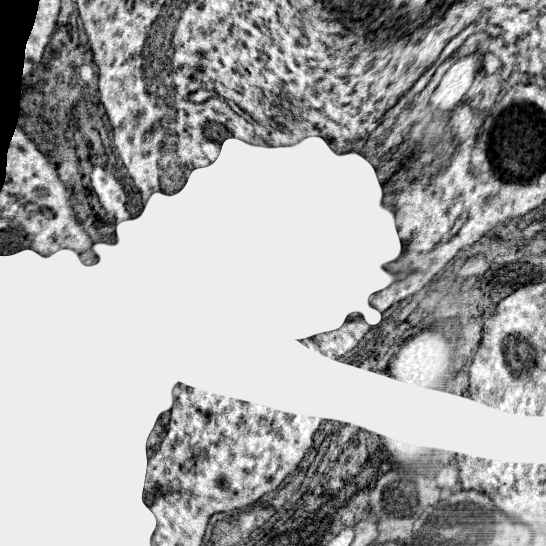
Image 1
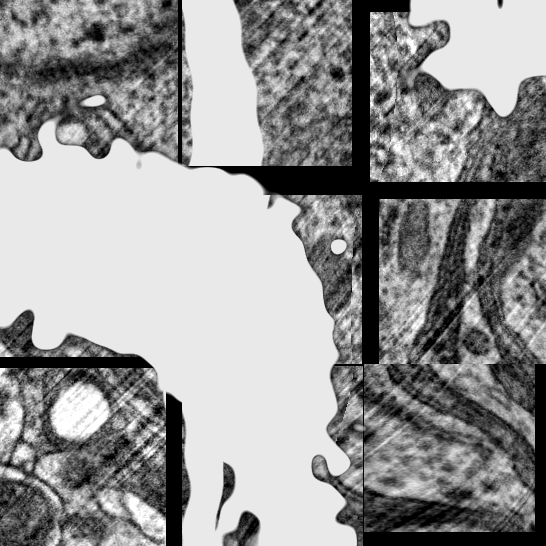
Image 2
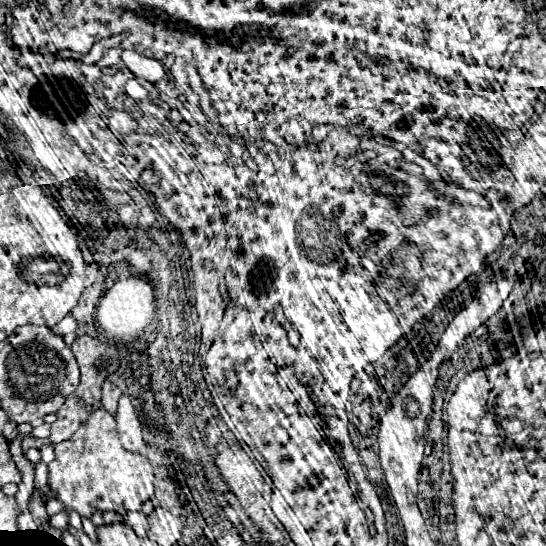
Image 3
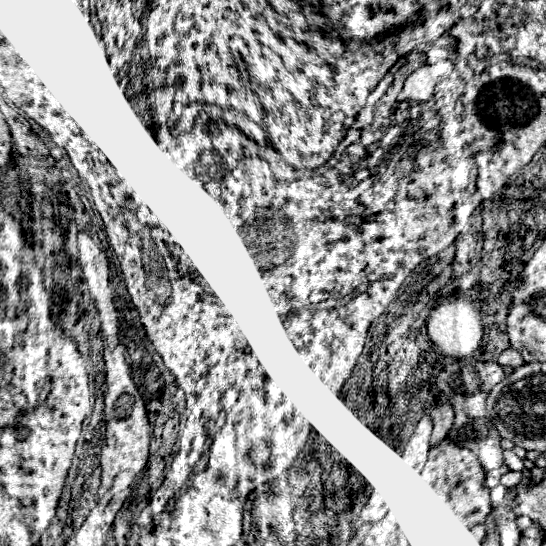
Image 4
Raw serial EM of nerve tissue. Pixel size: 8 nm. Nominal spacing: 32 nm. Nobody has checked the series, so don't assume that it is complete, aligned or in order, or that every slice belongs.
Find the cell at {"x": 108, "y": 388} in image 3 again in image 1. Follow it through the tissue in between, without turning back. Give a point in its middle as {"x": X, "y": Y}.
{"x": 364, "y": 533}

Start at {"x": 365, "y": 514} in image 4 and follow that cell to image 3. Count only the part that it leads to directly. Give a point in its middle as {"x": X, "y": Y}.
{"x": 129, "y": 430}

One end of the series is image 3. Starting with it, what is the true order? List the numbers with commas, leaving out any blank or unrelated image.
3, 2, 4, 1

